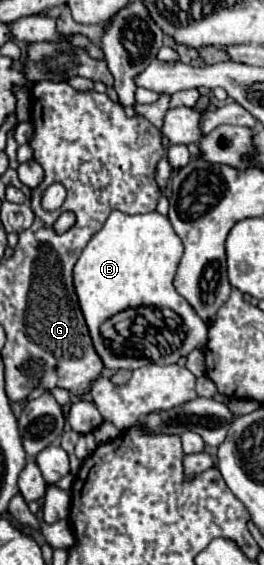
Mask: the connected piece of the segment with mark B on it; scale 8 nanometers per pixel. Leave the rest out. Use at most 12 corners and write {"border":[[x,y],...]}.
{"border":[[114,210],[74,288],[106,368],[176,364],[208,326],[182,240]]}

